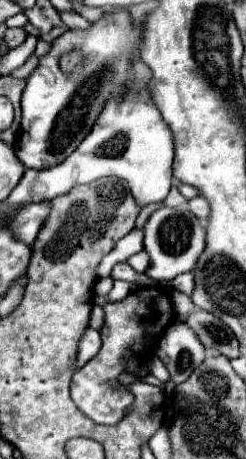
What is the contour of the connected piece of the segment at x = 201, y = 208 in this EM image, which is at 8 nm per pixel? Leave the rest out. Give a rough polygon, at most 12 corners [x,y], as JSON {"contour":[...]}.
{"contour":[[200,196],[190,200],[190,210],[196,218],[208,218],[206,200]]}

